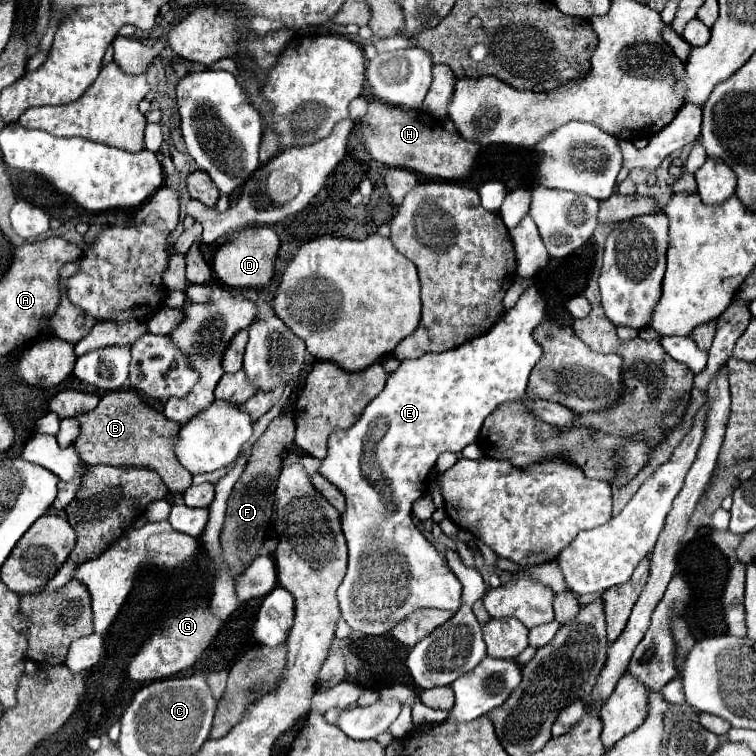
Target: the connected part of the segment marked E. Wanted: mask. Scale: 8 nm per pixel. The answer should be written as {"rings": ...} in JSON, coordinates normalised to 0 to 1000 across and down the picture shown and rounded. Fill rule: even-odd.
{"rings":[[[702,377],[647,440],[586,467],[562,467],[554,475],[533,475],[530,483],[515,493],[509,515],[483,538],[472,560],[462,567],[443,567],[435,575],[433,604],[422,615],[422,626],[456,657],[451,700],[462,724],[462,747],[456,766],[446,779],[446,792],[451,816],[467,835],[480,840],[512,840],[530,819],[538,819],[538,813],[552,806],[604,808],[610,803],[611,774],[578,726],[546,694],[544,668],[562,655],[565,626],[586,597],[610,599],[612,591],[631,581],[644,549],[663,533],[694,522],[697,499],[718,467],[702,446],[702,438],[718,419],[721,398],[710,380]]]}

